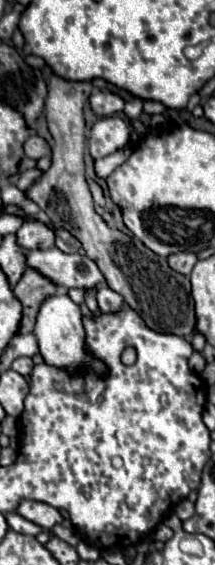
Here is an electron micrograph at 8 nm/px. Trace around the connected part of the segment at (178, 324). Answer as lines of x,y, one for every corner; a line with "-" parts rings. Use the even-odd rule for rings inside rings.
51,75
49,95
45,101
45,115
49,123
51,143
51,167
25,191
25,197
37,203
47,217
71,231
75,235
87,257
91,257
107,279
107,285
125,297
125,303
135,309
149,329
159,333
173,333
179,337
189,337
195,333
195,301
191,297
191,283
185,275
171,269
169,285
169,265
163,257
149,251
141,241
129,237
117,229
107,227
107,223
95,213
93,199
85,181
83,153
85,153
85,119
83,105
91,95
91,81
67,81
59,75

